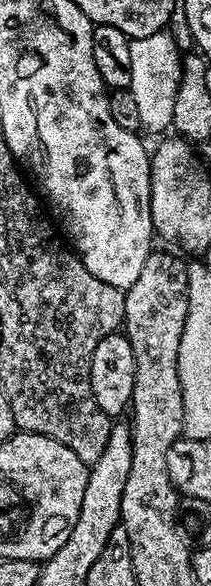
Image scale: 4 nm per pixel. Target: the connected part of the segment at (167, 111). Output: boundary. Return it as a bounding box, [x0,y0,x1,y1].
[130,30,182,133]

